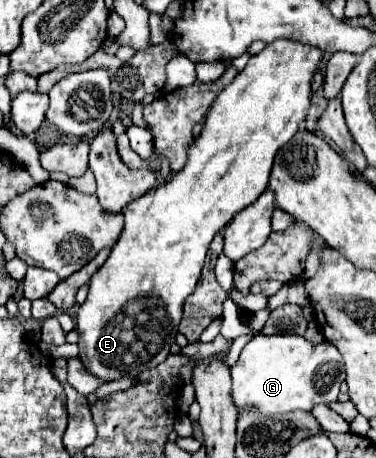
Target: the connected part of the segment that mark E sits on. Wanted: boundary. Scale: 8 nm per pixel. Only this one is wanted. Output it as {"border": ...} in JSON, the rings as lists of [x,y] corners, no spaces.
{"border":[[[277,40],[265,46],[263,52],[251,56],[245,70],[239,72],[211,104],[201,134],[189,144],[183,170],[123,208],[123,232],[107,262],[93,274],[89,296],[85,304],[81,304],[77,316],[81,362],[91,374],[107,382],[119,380],[123,374],[131,372],[133,376],[139,376],[143,370],[157,366],[169,356],[169,348],[181,322],[183,302],[197,286],[213,236],[221,232],[235,214],[253,204],[267,188],[275,154],[295,136],[299,124],[307,116],[311,76],[321,62],[321,50],[293,40]]]}

